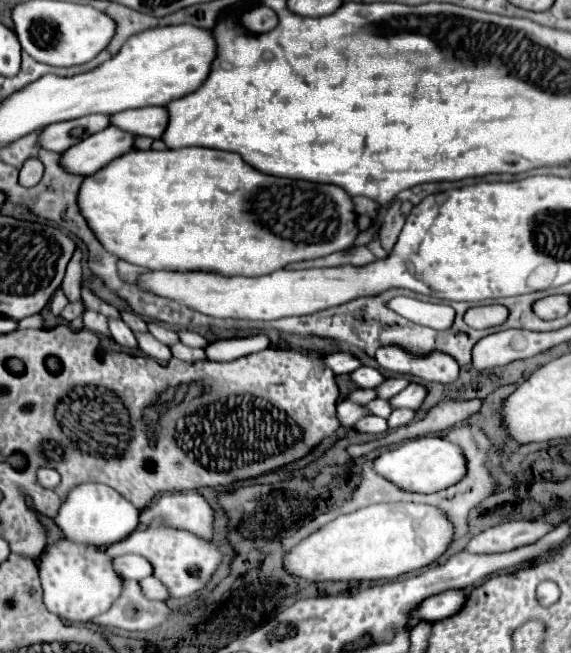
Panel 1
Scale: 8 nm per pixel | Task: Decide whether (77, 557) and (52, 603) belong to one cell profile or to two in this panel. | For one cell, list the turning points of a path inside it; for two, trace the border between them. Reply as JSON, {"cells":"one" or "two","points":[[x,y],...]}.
{"cells":"one","points":[[70,559],[65,584]]}

